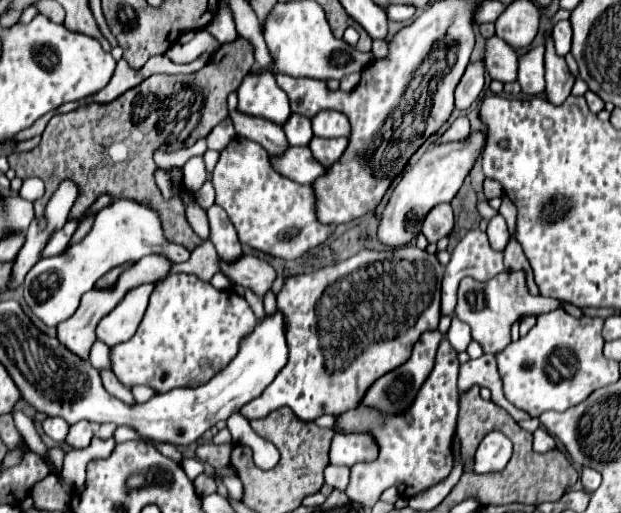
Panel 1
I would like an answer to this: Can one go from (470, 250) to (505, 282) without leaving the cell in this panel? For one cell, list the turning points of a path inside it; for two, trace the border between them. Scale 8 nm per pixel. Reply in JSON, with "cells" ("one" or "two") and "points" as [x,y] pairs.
{"cells":"two","points":[[454,315],[458,302],[458,289],[463,278],[471,277],[478,281],[487,281],[505,271]]}

